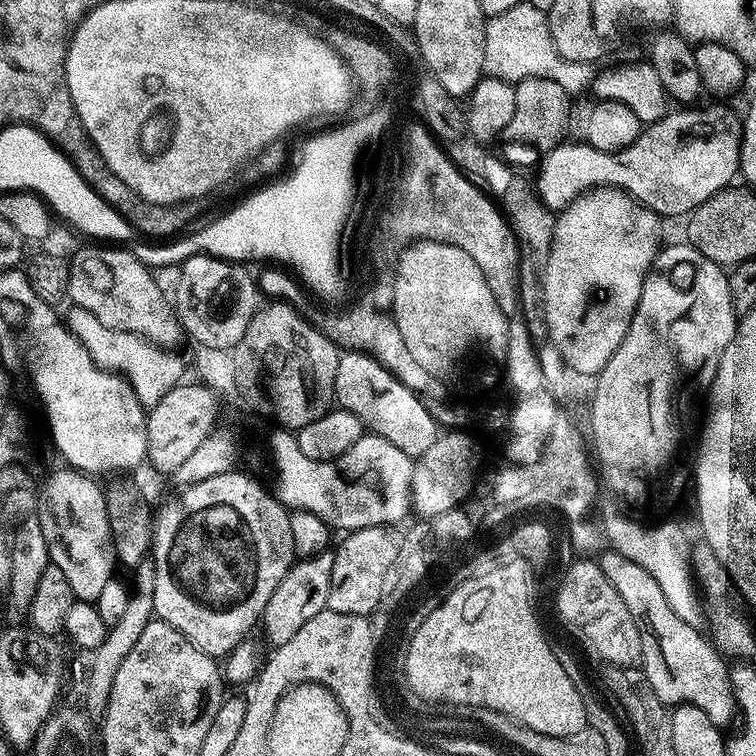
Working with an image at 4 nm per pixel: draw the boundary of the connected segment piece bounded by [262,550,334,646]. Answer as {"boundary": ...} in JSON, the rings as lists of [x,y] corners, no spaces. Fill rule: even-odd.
{"boundary":[[[331,551],[319,552],[316,556],[310,556],[293,563],[292,568],[278,582],[278,590],[270,594],[270,602],[266,602],[266,610],[262,617],[262,628],[268,634],[267,643],[275,646],[282,642],[290,642],[314,614],[323,612],[328,607],[330,598],[330,574],[334,570],[334,558]]]}

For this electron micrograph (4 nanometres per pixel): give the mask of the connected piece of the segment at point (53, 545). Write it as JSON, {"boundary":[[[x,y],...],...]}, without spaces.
{"boundary":[[[60,466],[57,472],[48,476],[48,481],[40,488],[40,505],[34,509],[35,515],[39,517],[41,530],[46,538],[46,546],[49,547],[49,558],[51,563],[66,574],[70,581],[70,590],[76,595],[77,601],[95,602],[98,594],[106,582],[114,579],[115,568],[118,568],[114,542],[110,534],[110,518],[108,517],[108,498],[105,489],[100,489],[93,477],[77,472],[76,469]]]}

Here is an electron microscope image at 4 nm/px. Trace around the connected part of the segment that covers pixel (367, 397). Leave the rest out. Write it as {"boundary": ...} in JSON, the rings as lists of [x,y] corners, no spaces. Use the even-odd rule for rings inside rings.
{"boundary":[[[345,351],[341,355],[340,369],[334,374],[334,390],[339,407],[358,417],[371,435],[386,438],[398,446],[402,454],[419,458],[434,446],[438,435],[437,420],[388,369],[381,367],[376,360],[366,358],[363,352]]]}

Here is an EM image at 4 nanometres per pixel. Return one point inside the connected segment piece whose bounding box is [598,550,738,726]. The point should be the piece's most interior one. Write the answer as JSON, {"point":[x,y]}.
{"point":[680,664]}

